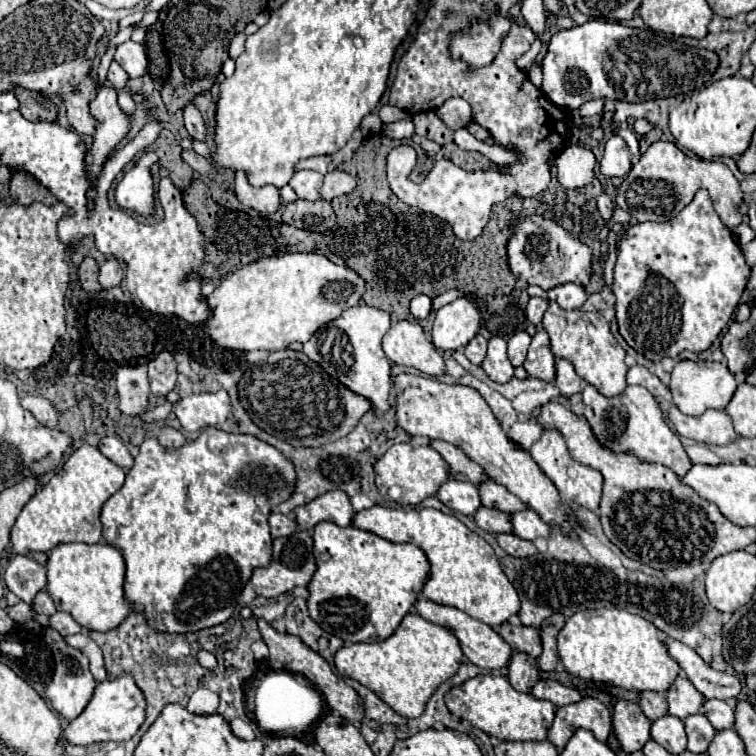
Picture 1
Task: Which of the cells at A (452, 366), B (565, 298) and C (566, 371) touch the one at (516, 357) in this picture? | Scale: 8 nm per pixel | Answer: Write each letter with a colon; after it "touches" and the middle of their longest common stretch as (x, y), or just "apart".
A: apart
B: apart
C: apart

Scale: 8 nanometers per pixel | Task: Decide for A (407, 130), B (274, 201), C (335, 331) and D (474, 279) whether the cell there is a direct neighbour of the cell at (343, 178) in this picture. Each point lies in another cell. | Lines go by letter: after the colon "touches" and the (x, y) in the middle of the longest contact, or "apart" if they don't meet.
A: apart
B: apart
C: apart
D: touches (353, 178)

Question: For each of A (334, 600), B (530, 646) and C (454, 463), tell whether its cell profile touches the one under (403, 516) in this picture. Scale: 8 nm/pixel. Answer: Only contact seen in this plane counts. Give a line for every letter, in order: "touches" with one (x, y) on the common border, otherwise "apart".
A: touches (401, 542)
B: touches (500, 624)
C: apart

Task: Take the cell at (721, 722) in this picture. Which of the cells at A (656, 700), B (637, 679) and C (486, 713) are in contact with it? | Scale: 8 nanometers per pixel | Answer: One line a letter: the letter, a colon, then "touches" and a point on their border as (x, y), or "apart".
A: apart
B: apart
C: apart

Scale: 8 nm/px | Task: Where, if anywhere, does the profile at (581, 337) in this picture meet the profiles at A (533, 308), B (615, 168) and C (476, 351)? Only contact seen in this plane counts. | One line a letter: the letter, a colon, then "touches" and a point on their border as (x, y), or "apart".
A: touches (544, 312)
B: apart
C: apart

